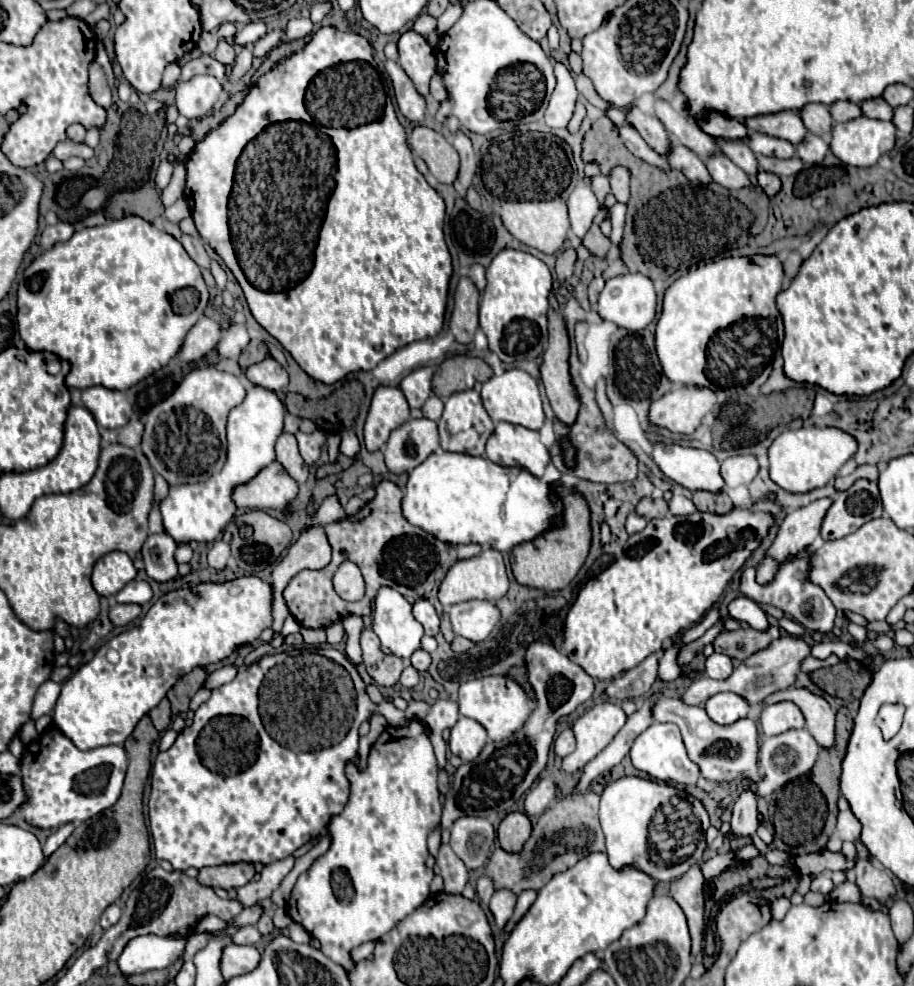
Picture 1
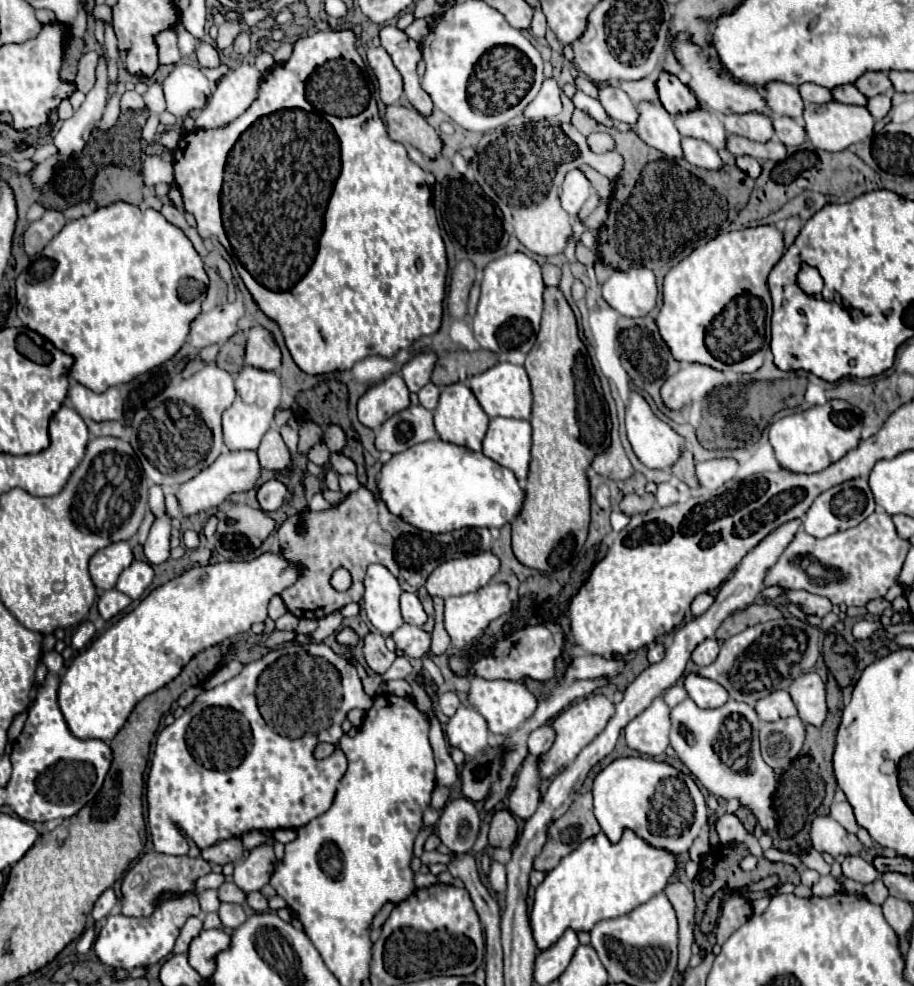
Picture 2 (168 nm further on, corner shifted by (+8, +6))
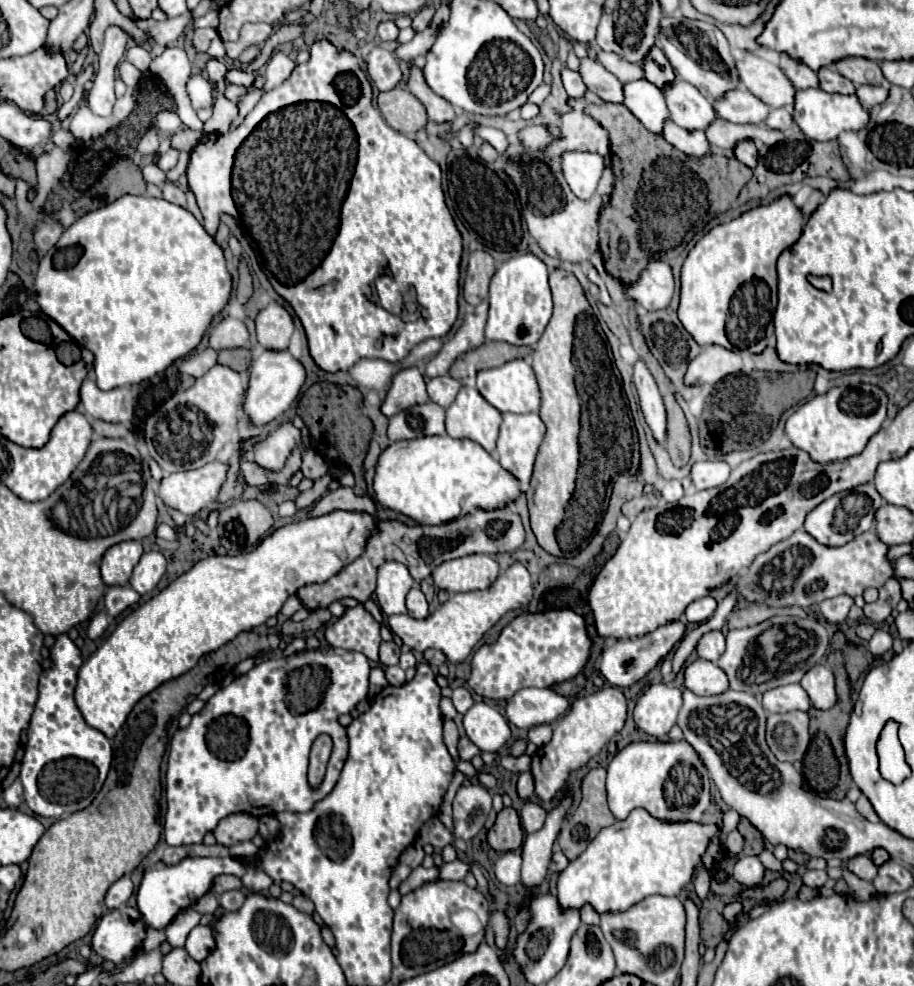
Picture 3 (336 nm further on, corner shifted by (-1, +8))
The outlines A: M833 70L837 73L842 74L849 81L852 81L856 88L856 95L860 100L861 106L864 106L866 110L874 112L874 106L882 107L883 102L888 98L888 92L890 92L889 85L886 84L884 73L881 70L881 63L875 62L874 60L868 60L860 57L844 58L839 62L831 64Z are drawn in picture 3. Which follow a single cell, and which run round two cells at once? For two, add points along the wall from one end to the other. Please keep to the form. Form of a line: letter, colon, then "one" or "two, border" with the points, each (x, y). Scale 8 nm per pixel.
A: two, border (885, 84), (863, 84), (857, 87)

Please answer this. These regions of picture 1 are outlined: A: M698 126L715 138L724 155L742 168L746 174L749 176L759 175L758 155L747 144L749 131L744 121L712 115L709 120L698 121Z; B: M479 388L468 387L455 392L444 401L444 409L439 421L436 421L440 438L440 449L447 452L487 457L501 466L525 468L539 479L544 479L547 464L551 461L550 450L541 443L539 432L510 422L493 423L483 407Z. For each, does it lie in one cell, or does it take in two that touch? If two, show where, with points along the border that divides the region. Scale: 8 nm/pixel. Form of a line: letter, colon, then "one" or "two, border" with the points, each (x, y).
A: two, border (716, 139), (731, 140), (746, 140)
B: two, border (494, 423), (492, 431), (485, 441), (485, 456)

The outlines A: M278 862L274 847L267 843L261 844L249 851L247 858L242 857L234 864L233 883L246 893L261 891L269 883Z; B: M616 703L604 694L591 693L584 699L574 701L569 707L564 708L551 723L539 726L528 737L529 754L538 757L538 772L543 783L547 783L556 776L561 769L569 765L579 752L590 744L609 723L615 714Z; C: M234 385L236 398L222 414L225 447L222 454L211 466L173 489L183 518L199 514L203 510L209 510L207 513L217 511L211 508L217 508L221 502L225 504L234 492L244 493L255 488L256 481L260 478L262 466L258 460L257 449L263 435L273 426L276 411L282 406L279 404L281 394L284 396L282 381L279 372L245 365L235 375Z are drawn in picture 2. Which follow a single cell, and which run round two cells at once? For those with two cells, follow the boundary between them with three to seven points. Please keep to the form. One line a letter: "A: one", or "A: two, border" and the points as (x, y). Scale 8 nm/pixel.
A: one
B: two, border (550, 723), (550, 728), (554, 732), (554, 740), (543, 753), (537, 756)
C: two, border (225, 448), (231, 450), (251, 449), (256, 451)

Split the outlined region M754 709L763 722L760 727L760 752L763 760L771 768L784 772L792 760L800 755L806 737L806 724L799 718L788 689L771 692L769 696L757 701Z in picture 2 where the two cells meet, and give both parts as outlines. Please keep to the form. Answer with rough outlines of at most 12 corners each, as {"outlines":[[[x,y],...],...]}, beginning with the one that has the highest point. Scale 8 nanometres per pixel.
{"outlines":[[[788,689],[771,692],[754,706],[762,722],[798,715]],[[798,715],[762,723],[760,752],[784,772],[800,755],[806,724]]]}

